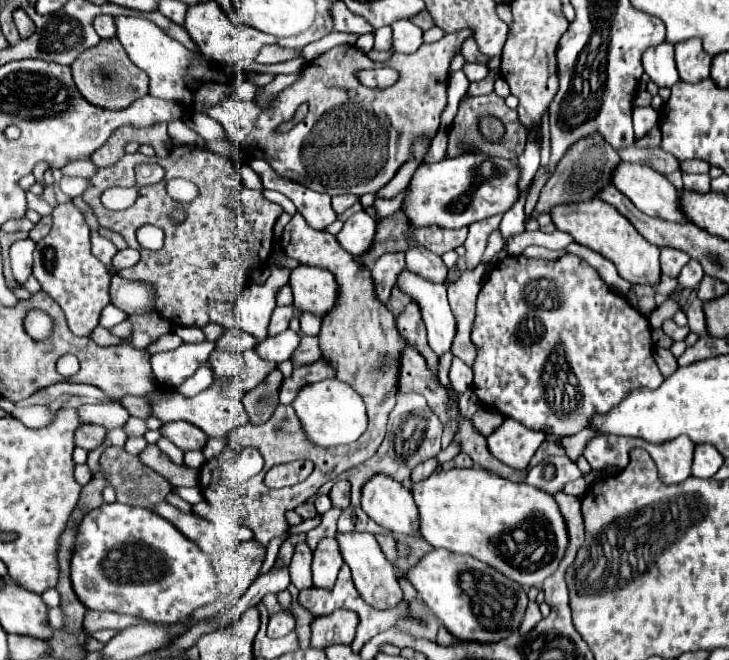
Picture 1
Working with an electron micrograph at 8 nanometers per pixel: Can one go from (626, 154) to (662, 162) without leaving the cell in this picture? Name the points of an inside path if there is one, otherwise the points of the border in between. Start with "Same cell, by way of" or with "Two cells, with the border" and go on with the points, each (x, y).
Same cell, by way of (644, 155)

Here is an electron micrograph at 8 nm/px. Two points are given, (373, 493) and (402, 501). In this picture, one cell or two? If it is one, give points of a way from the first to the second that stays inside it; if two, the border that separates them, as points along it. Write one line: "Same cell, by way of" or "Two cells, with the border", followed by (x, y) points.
Same cell, by way of (388, 503)

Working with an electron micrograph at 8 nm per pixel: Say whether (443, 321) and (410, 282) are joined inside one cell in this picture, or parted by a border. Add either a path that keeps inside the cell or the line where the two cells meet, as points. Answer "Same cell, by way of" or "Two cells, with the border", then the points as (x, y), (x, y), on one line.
Same cell, by way of (432, 299)

